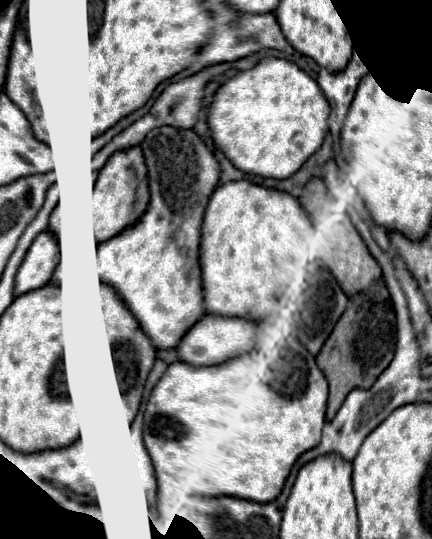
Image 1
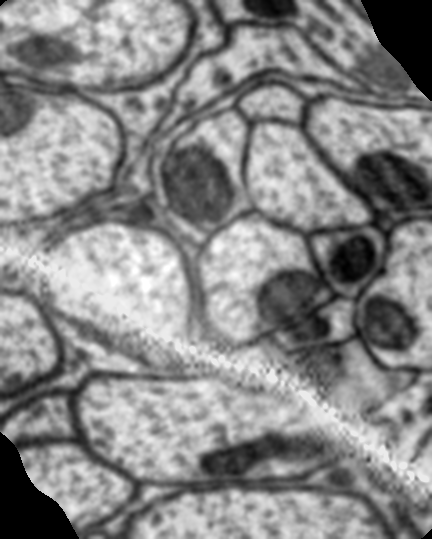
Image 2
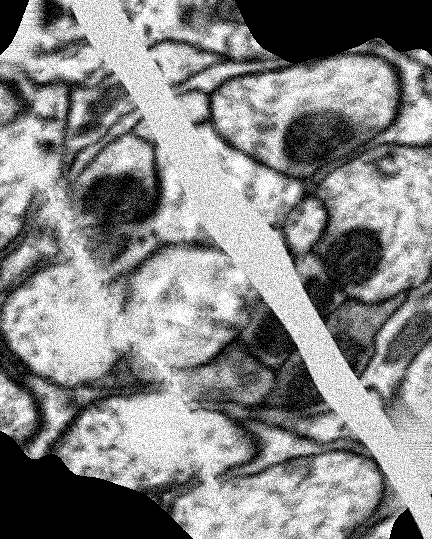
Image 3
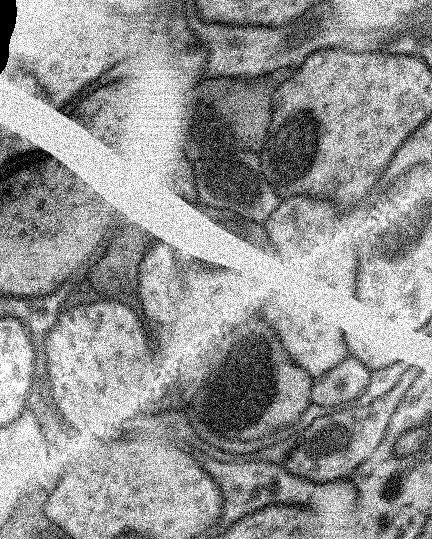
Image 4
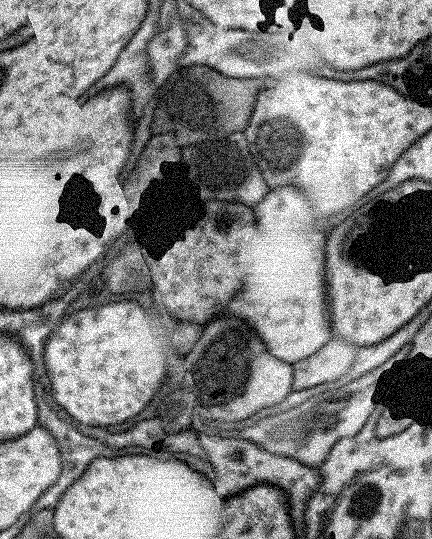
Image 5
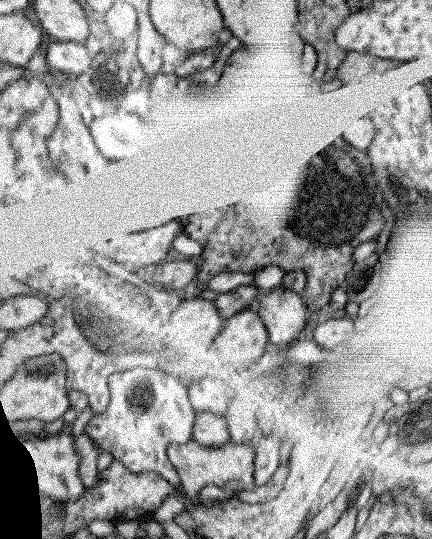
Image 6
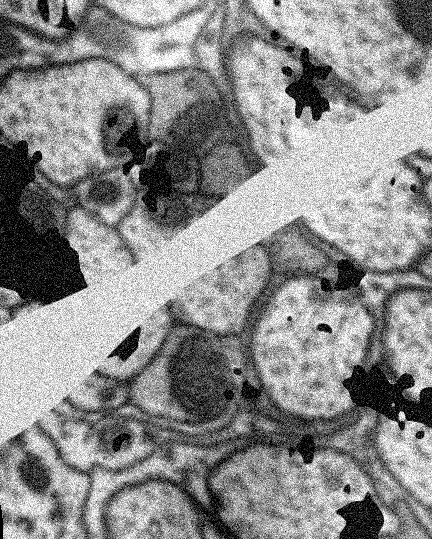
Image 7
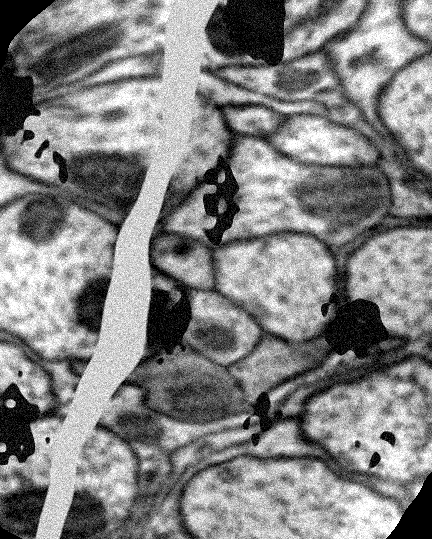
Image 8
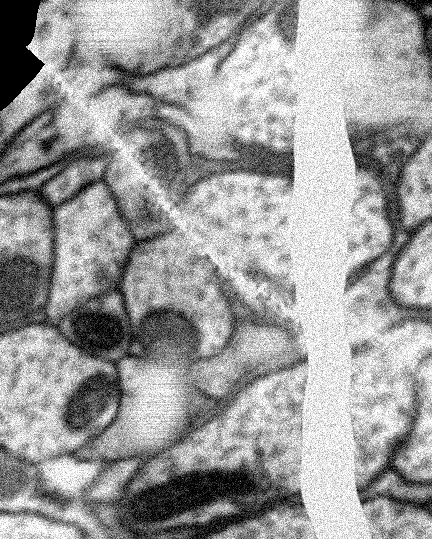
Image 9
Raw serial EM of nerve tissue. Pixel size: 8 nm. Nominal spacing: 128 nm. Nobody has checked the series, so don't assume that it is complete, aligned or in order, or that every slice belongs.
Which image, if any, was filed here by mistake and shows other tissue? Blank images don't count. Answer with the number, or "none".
6

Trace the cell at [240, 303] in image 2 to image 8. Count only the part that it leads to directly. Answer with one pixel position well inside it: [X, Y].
[292, 284]

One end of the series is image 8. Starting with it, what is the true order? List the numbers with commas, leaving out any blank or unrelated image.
8, 1, 3, 5, 4, 7, 2, 9

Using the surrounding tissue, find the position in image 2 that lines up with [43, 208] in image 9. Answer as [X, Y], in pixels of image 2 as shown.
[327, 128]

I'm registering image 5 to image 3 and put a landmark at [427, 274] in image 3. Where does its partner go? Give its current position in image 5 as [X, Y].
[296, 83]

